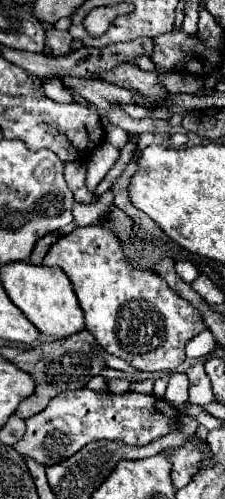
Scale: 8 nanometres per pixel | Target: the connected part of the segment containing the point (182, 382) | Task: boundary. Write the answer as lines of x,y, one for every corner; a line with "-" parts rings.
171,374
169,384
167,384
167,392
165,392
165,400
169,400
169,404
173,406
181,406
187,402
187,388
189,388
189,380
185,374

